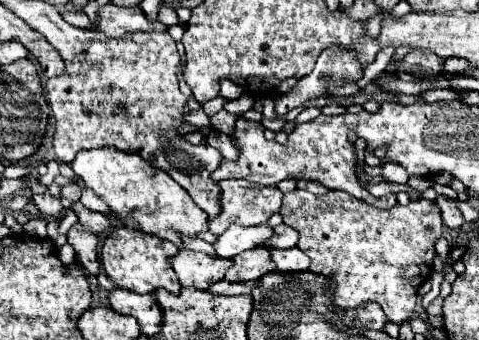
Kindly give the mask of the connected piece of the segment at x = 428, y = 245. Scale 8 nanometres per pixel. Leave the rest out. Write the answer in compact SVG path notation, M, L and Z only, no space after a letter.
M293 190L283 196L279 214L283 224L299 232L297 248L311 258L309 270L335 282L333 304L337 308L355 310L367 302L377 302L395 324L413 316L417 288L429 278L435 242L443 236L441 214L433 202L419 198L407 206L379 210L345 192L315 196L307 190Z

